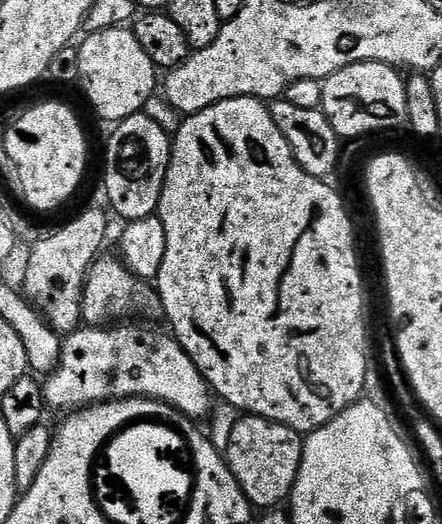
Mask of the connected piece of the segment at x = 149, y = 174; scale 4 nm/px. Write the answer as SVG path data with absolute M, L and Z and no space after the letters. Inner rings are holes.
M145 113L118 120L114 127L115 132L107 139L107 164L103 167L103 187L111 202L110 210L115 210L123 221L144 219L159 210L173 139Z

